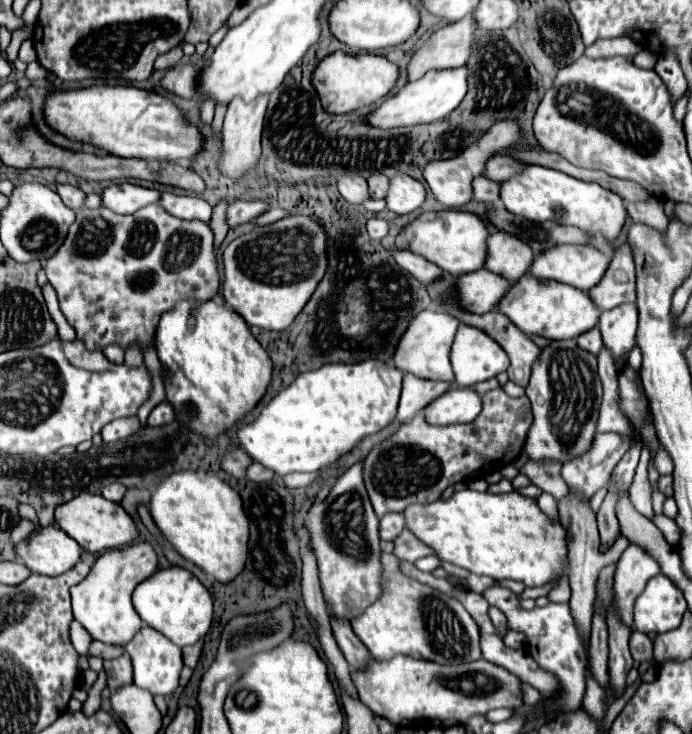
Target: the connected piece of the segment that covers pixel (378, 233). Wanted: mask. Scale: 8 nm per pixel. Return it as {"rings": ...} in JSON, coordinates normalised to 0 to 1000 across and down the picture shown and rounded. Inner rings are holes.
{"rings":[[[536,297],[536,300],[530,302],[530,316],[533,316],[533,322],[536,322],[539,327],[545,327],[545,330],[559,322],[559,313],[562,313],[562,305],[559,305],[559,300],[553,300],[553,297]]]}

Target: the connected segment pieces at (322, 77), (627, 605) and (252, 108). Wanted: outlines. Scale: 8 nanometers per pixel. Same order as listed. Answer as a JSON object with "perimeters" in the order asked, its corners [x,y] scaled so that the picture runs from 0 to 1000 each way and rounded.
{"perimeters":[[[[484,71],[464,82],[452,98],[452,117],[461,125],[464,142],[478,155],[501,155],[556,134],[577,109],[577,90],[548,74],[499,74]]],[[[909,741],[909,747],[897,755],[889,790],[886,790],[886,837],[909,856],[915,856],[915,820],[935,796],[938,787],[949,785],[949,766],[923,744]]],[[[380,128],[354,142],[348,131],[340,131],[340,136],[334,136],[334,142],[328,144],[328,155],[322,166],[322,204],[325,204],[319,218],[322,237],[348,243],[357,232],[368,229],[377,213],[377,180],[380,180],[380,163],[386,153],[386,136],[389,128]]]]}

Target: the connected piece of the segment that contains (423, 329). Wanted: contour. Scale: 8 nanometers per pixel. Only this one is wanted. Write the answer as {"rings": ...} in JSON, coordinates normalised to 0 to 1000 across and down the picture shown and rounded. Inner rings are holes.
{"rings":[[[611,422],[605,431],[600,431],[600,436],[594,436],[588,452],[577,463],[574,480],[568,485],[571,499],[577,504],[594,507],[594,510],[600,510],[605,515],[640,518],[640,520],[649,520],[652,526],[658,526],[658,512],[655,512],[655,501],[652,501],[649,480],[652,480],[652,469],[658,463],[660,447],[663,447],[663,436],[649,431],[646,425]]]}

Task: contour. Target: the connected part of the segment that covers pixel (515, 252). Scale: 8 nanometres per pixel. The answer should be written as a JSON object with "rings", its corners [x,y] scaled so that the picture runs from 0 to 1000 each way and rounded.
{"rings":[[[715,316],[704,327],[704,360],[701,365],[721,376],[747,384],[764,371],[770,360],[770,343],[747,322]]]}

